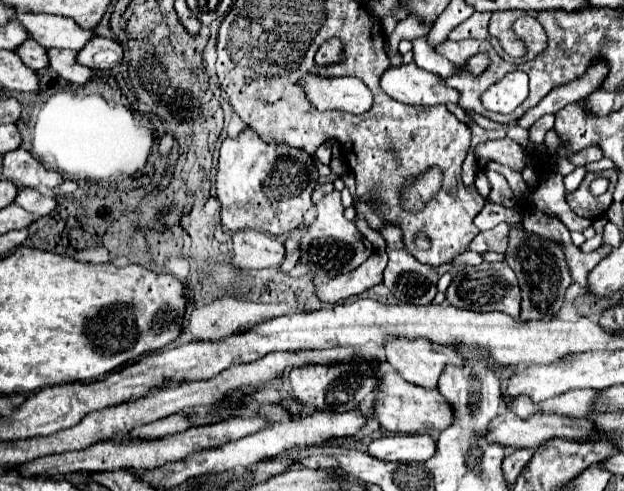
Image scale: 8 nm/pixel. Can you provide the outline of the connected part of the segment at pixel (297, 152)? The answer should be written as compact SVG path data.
M251 127L243 129L237 137L227 137L219 149L217 165L217 201L221 203L221 223L229 231L255 229L269 235L283 235L297 229L303 223L303 215L309 211L311 193L317 189L315 157L303 149L293 149L285 143L269 143L261 139Z

